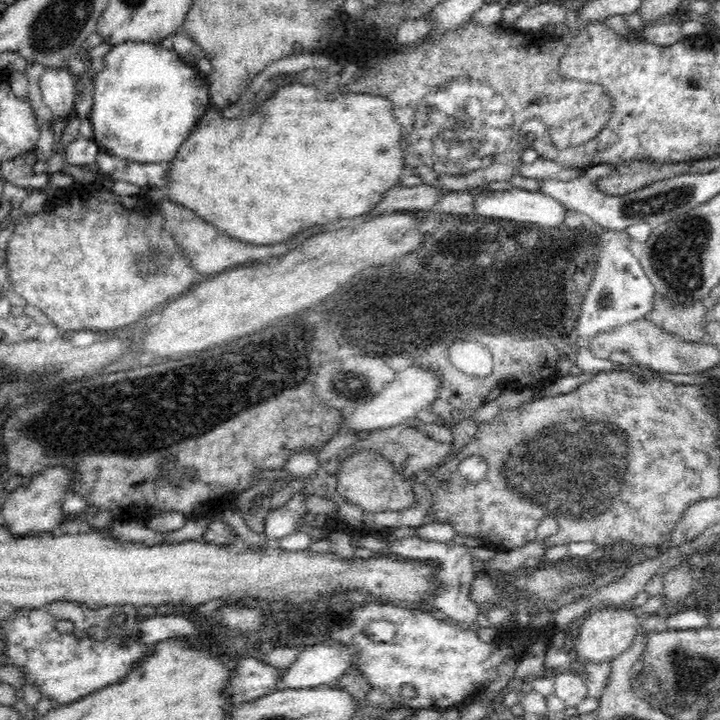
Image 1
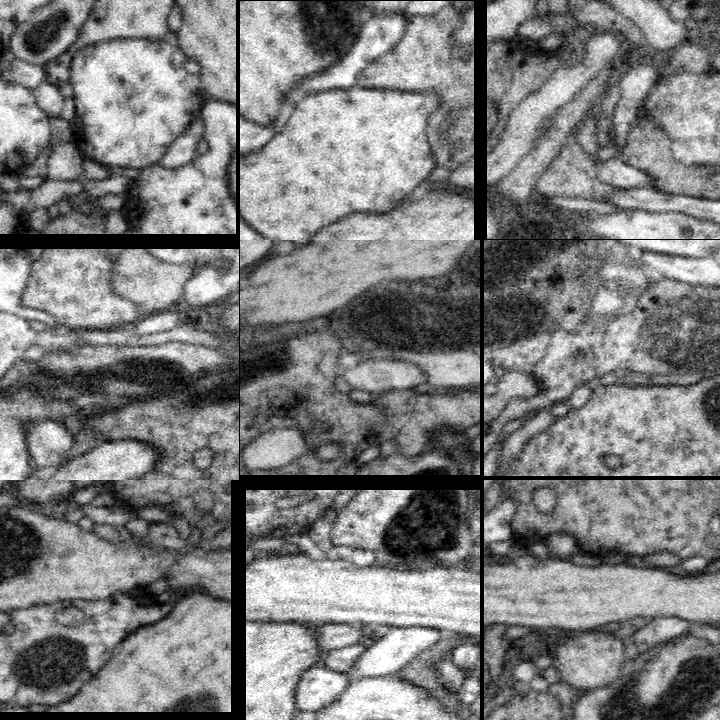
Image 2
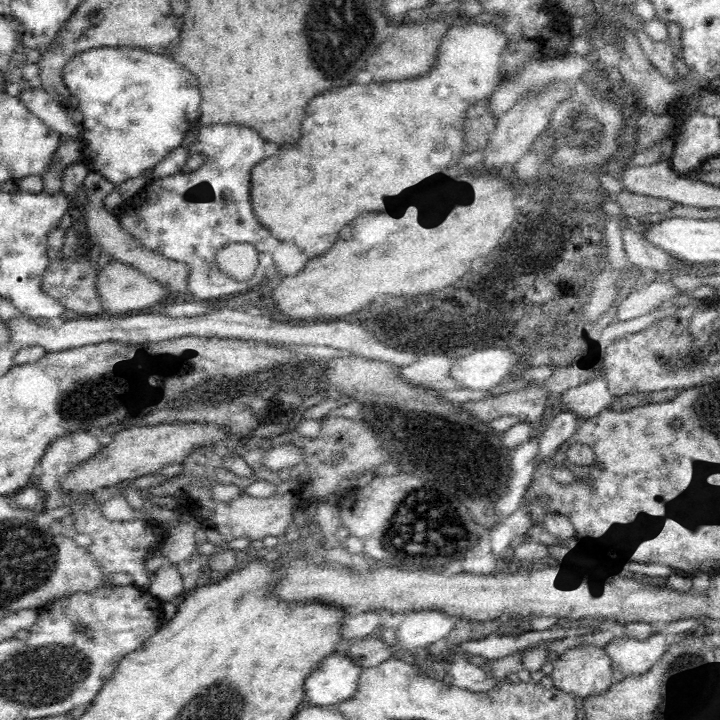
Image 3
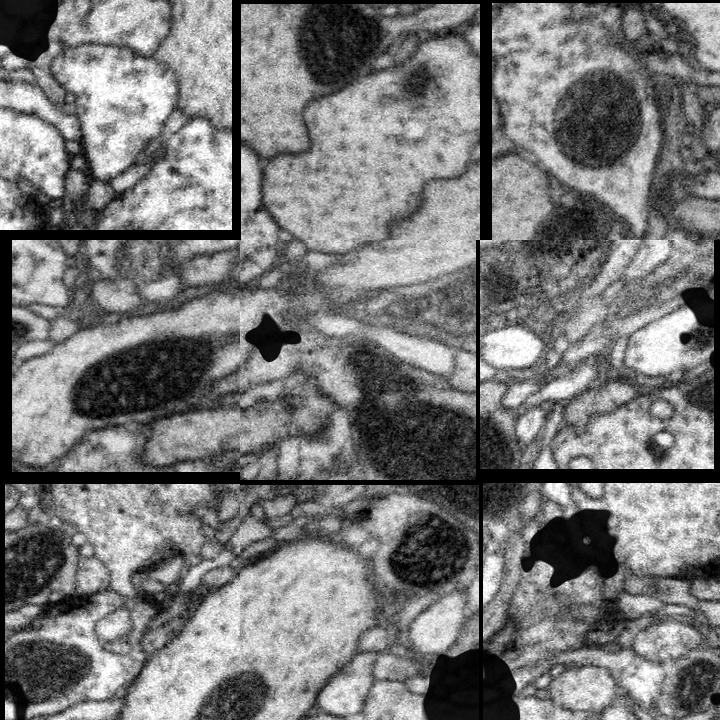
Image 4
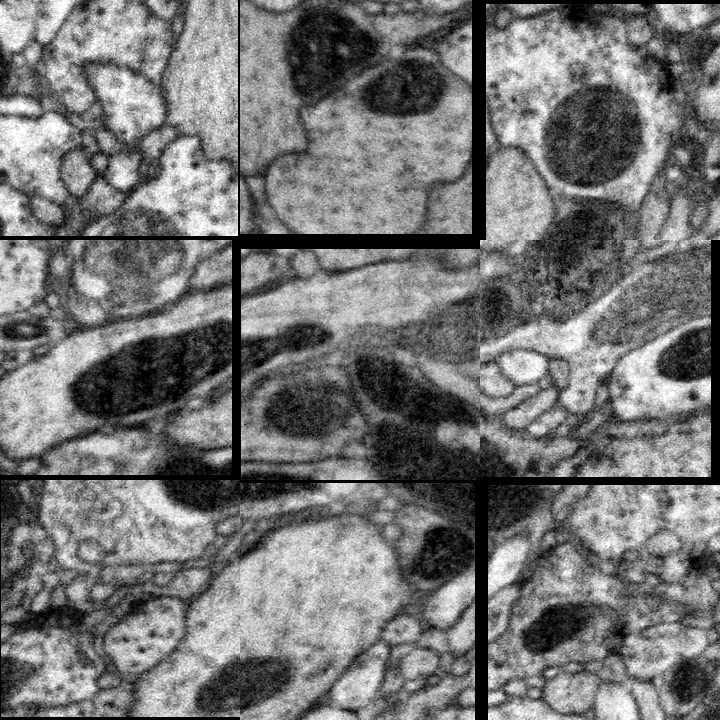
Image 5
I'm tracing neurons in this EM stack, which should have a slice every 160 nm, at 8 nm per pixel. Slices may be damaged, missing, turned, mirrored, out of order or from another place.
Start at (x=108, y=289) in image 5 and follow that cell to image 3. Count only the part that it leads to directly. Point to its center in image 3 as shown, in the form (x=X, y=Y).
(x=189, y=218)

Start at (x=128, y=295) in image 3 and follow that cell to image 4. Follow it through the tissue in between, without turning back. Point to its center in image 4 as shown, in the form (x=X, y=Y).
(x=116, y=296)

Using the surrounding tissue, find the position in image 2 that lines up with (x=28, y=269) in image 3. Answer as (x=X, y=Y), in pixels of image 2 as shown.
(x=26, y=277)

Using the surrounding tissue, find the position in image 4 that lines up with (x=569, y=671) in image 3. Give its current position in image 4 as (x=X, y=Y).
(x=575, y=679)

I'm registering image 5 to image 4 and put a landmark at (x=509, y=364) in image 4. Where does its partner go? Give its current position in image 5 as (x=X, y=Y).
(x=501, y=379)

